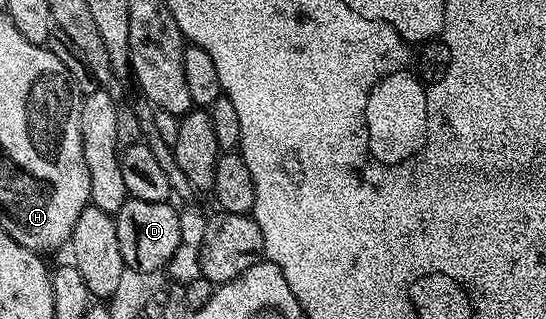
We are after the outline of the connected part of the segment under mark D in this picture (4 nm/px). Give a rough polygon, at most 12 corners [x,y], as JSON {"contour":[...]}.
{"contour":[[128,196],[114,214],[117,256],[139,273],[166,270],[180,210]]}

